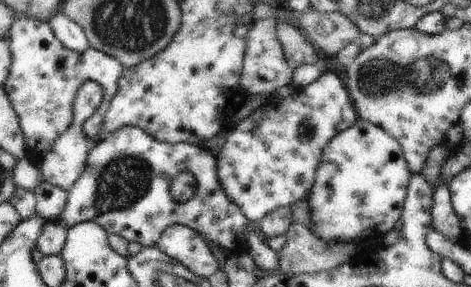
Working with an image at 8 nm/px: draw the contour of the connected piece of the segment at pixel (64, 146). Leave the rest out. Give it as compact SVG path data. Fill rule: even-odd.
M87 81L79 87L77 91L77 97L73 101L73 111L75 111L75 119L71 121L69 129L65 129L57 139L55 143L51 145L51 149L47 153L41 153L37 157L33 157L37 169L41 171L43 175L43 181L55 185L55 187L61 187L65 191L69 191L73 187L73 183L79 179L79 175L83 173L85 169L85 161L87 161L87 155L91 151L91 143L89 143L89 135L87 135L87 121L93 117L93 113L97 111L97 107L101 105L103 101L103 89L99 83L95 81Z

